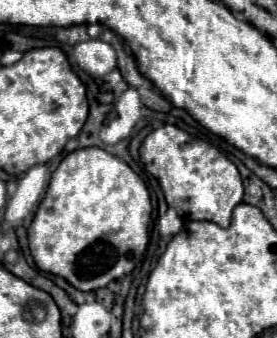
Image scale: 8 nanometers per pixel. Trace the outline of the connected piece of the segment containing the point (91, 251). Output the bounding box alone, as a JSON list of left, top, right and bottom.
[29,147,151,291]

